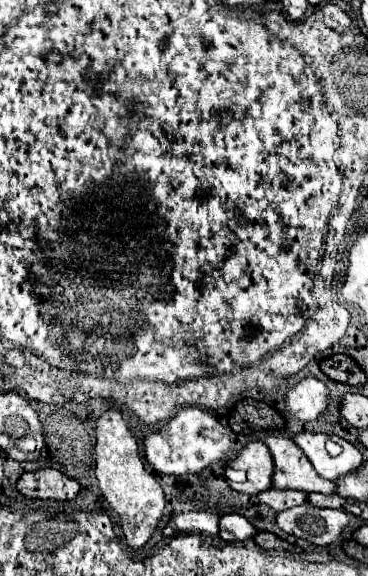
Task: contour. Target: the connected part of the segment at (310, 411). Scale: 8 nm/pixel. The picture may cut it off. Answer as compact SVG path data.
M306 377L288 391L288 409L300 421L314 421L328 411L330 389L316 377Z

